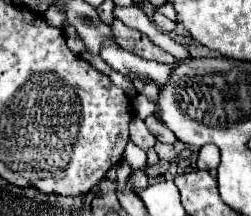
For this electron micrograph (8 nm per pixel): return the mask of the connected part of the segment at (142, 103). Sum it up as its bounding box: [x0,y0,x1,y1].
[134,95,154,119]

